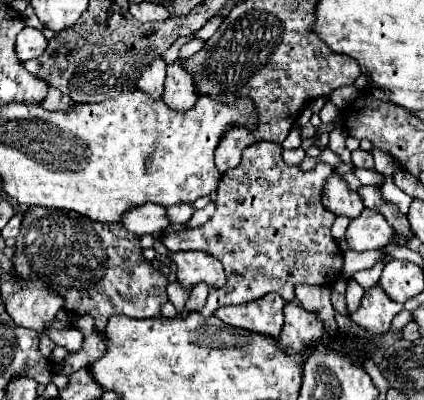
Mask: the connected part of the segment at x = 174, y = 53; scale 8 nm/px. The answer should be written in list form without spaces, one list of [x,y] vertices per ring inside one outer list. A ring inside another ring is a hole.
[[[193,35],[191,37],[185,37],[185,39],[179,39],[177,43],[174,43],[165,53],[163,53],[162,57],[164,58],[167,65],[174,62],[179,56],[179,49],[183,43],[187,43],[187,41],[191,41],[193,39]]]

